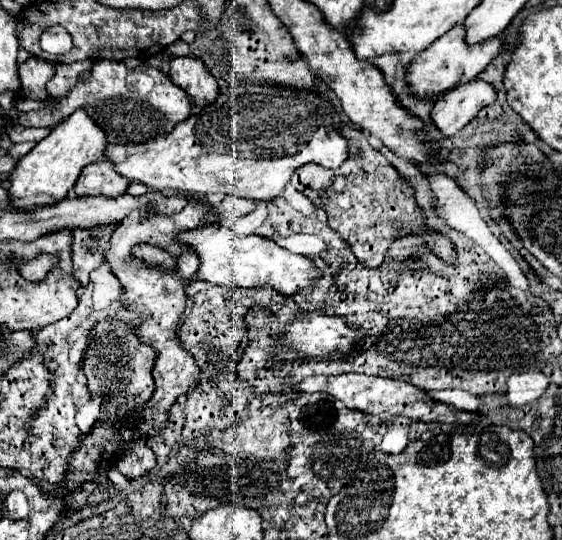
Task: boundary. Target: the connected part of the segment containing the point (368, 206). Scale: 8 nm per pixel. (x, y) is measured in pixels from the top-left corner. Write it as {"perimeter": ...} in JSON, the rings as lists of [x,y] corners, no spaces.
{"perimeter":[[[336,111],[330,113],[334,129],[338,129],[344,139],[348,141],[348,159],[340,169],[322,169],[320,165],[306,163],[294,171],[292,185],[306,197],[310,197],[318,207],[328,213],[328,223],[340,237],[350,245],[356,259],[366,267],[378,267],[384,261],[388,247],[400,239],[402,235],[418,235],[428,241],[428,249],[442,261],[452,263],[458,255],[454,243],[446,239],[440,231],[430,231],[426,227],[426,217],[422,215],[416,199],[414,189],[408,181],[398,173],[398,169],[384,157],[380,149],[368,145],[366,137],[344,123]]]}

